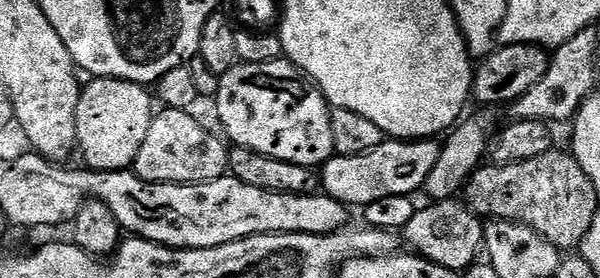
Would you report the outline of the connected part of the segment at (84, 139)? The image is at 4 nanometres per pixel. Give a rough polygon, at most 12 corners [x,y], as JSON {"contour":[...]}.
{"contour":[[94,78],[76,108],[92,170],[128,170],[156,113],[145,85]]}

